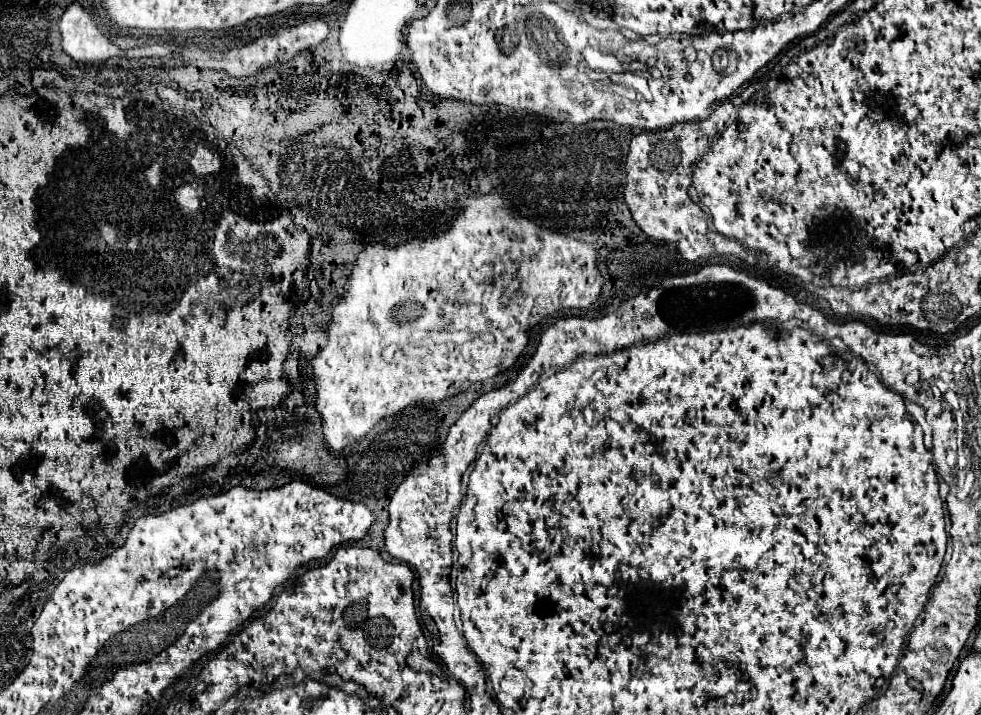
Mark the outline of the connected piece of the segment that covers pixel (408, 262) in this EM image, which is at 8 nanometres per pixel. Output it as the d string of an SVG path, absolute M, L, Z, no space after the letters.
M484 195L484 197L464 197L462 199L462 213L454 221L452 229L436 239L426 241L408 241L400 247L384 247L384 245L368 245L356 259L354 271L350 281L346 283L344 301L340 305L334 305L332 309L332 323L328 325L328 345L312 359L312 369L316 375L316 409L322 415L324 421L324 435L332 449L340 451L348 443L354 443L356 439L364 437L380 419L390 417L408 405L422 401L423 404L439 405L448 397L452 397L452 391L462 391L470 383L490 379L510 367L526 347L526 335L528 331L540 323L546 315L552 315L560 309L588 309L598 301L600 289L602 289L602 277L596 269L596 251L588 243L580 243L576 239L564 237L560 233L552 233L550 229L538 227L536 223L528 219L520 219L518 215L512 215L506 207L506 201L498 195Z

